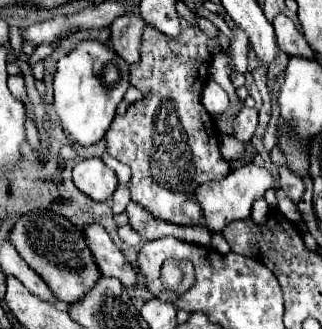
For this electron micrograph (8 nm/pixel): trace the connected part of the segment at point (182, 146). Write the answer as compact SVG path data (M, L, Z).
M187 21L183 23L183 33L177 39L163 37L157 29L147 25L143 29L141 39L141 61L131 69L131 85L143 89L147 97L127 107L125 115L117 115L111 123L111 129L105 135L107 151L121 163L131 167L131 201L145 207L155 219L173 223L173 225L197 225L207 227L203 219L203 211L199 201L195 199L195 191L199 185L209 183L213 179L225 179L231 173L229 163L219 153L219 131L215 127L213 117L201 105L201 91L209 77L209 61L213 57L211 49L215 49L219 41L207 41L205 33L197 27L191 27Z

